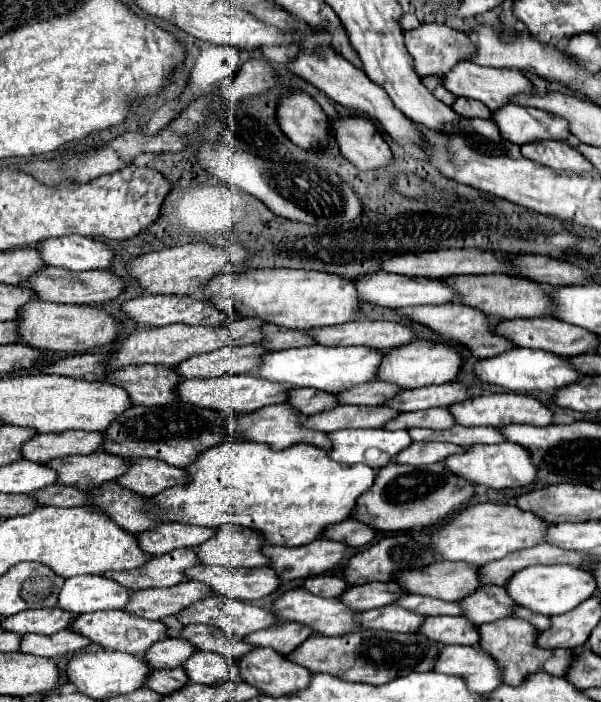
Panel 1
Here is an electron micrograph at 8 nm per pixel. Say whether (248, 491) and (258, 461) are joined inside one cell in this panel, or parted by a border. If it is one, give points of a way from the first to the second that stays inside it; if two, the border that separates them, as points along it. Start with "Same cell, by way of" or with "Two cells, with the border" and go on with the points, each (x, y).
Same cell, by way of (243, 484)

